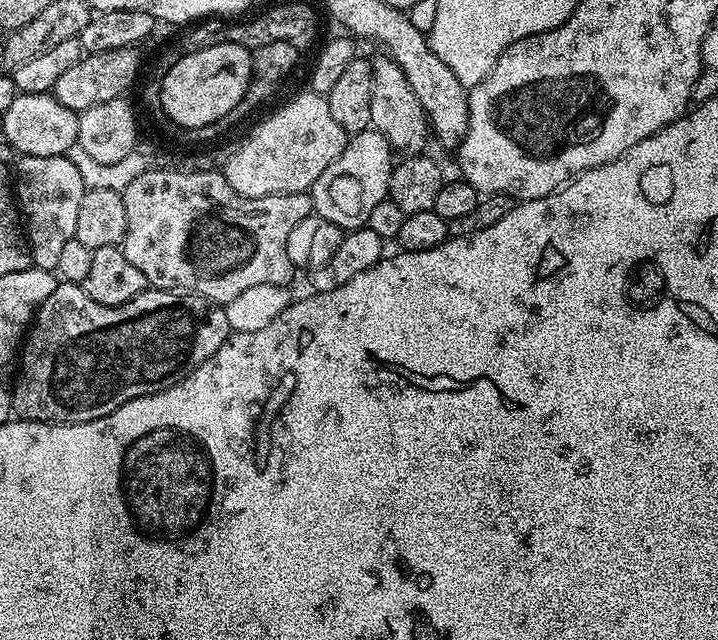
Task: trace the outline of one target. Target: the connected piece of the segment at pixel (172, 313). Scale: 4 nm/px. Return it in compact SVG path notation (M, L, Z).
M57 283L54 294L50 294L50 298L46 298L46 302L42 302L42 306L36 311L22 341L22 347L18 353L18 371L15 373L12 386L12 411L19 419L37 420L47 424L81 424L97 420L118 410L118 406L122 406L134 398L148 396L152 392L161 392L164 388L174 386L183 376L195 370L202 362L206 362L206 358L215 354L228 341L229 335L230 329L223 307L205 300L202 296L149 287L142 294L130 298L130 302L122 302L122 306L102 306L102 302L94 302L94 298L90 298L90 294L86 294L80 284Z

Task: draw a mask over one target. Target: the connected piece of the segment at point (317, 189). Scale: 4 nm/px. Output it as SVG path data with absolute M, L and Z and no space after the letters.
M375 130L357 132L310 189L313 213L345 230L365 227L378 202L388 199L388 183L394 167L394 149L386 137Z

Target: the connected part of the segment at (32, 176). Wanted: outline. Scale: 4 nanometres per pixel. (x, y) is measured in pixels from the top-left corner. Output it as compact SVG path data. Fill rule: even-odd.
M20 156L14 164L14 200L22 217L28 255L35 267L56 272L65 243L76 238L78 206L86 191L74 162L62 156Z

